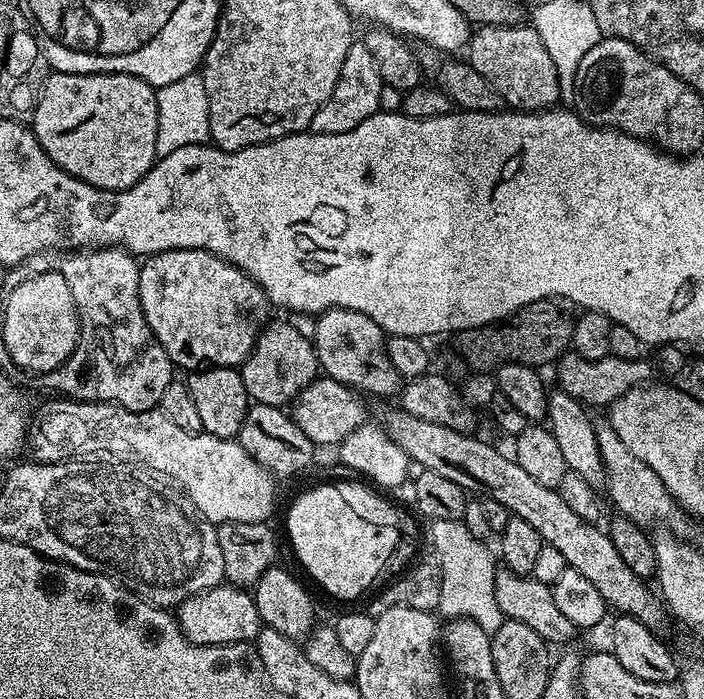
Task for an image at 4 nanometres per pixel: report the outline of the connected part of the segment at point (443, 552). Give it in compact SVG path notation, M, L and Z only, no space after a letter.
M434 520L429 528L432 528L428 532L432 539L431 551L436 553L442 566L442 598L439 611L445 612L445 617L474 624L486 633L496 632L506 618L502 610L498 610L498 598L494 598L494 578L498 564L494 556L492 561L492 556L484 545L485 541L470 534L463 520Z

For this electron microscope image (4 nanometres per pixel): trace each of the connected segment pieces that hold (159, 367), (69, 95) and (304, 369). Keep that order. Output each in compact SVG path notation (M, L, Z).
M89 248L68 250L54 268L66 278L74 298L80 333L73 352L64 364L47 374L35 377L36 384L48 394L59 394L64 398L83 400L89 404L117 404L131 412L151 412L159 405L166 386L174 383L174 365L166 350L154 338L146 322L146 314L140 301L140 264L137 257L126 248Z
M53 71L40 85L30 127L44 153L59 168L102 190L121 192L134 186L158 159L156 89L139 76Z
M284 320L277 324L272 322L260 333L252 352L239 365L238 371L248 391L249 401L284 408L291 405L307 384L317 379L316 349L311 339L305 333L303 336L294 325Z

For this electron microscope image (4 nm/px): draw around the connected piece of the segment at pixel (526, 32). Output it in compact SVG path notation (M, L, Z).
M485 24L473 31L466 49L467 63L471 64L500 96L509 109L522 112L543 112L561 99L560 79L554 70L554 62L542 46L542 38L531 26Z

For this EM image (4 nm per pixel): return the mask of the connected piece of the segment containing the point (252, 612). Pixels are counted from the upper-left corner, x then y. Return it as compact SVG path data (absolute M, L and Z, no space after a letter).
M221 582L217 588L186 598L175 609L182 634L195 644L239 644L255 641L262 627L252 592Z

